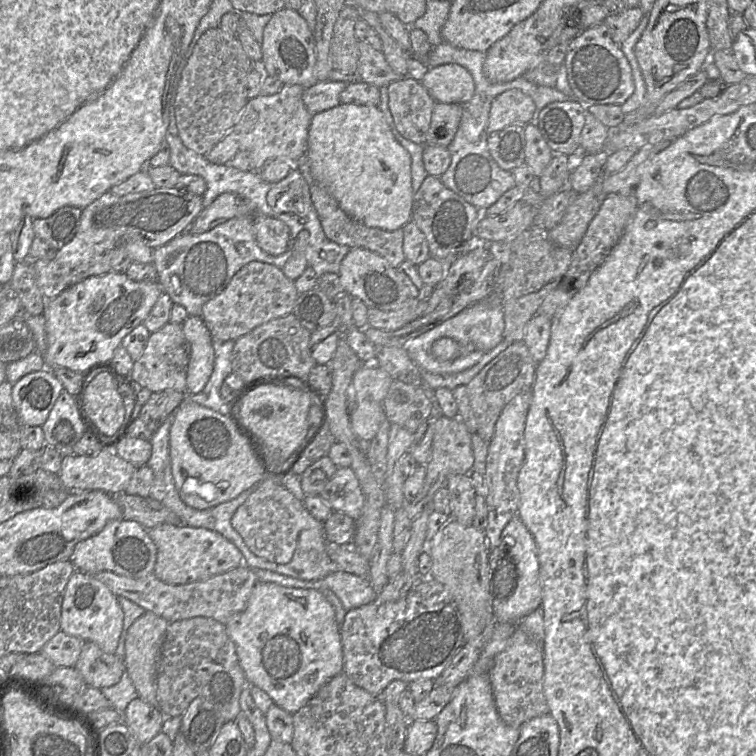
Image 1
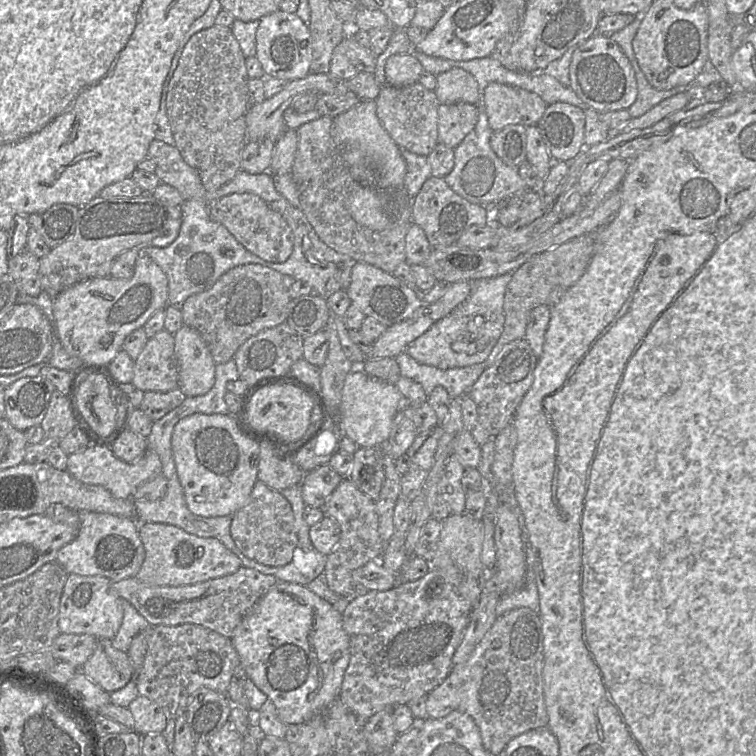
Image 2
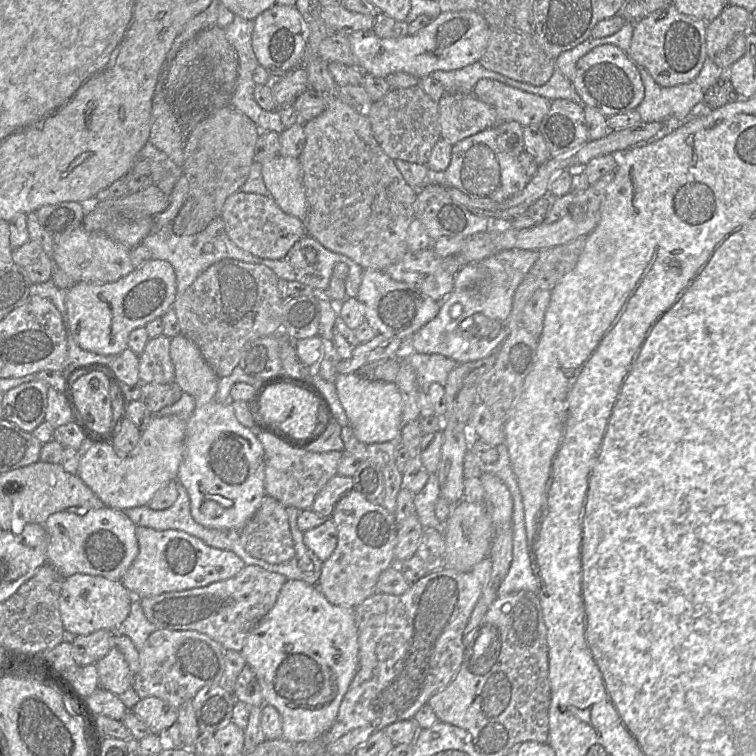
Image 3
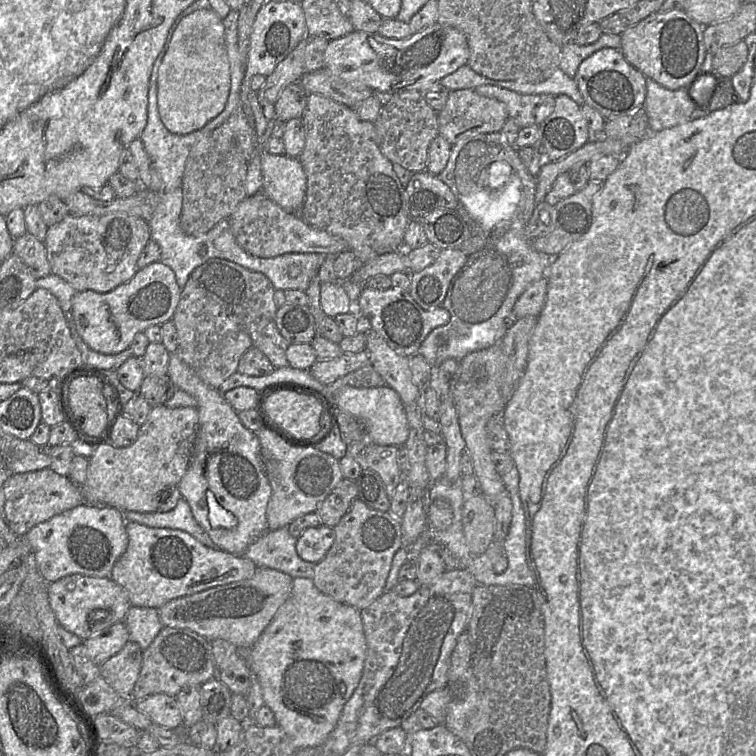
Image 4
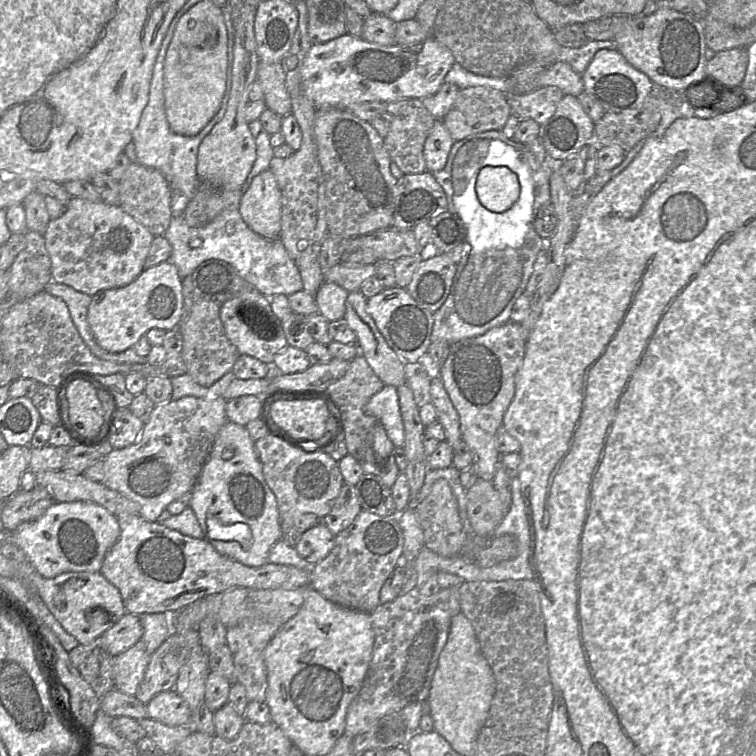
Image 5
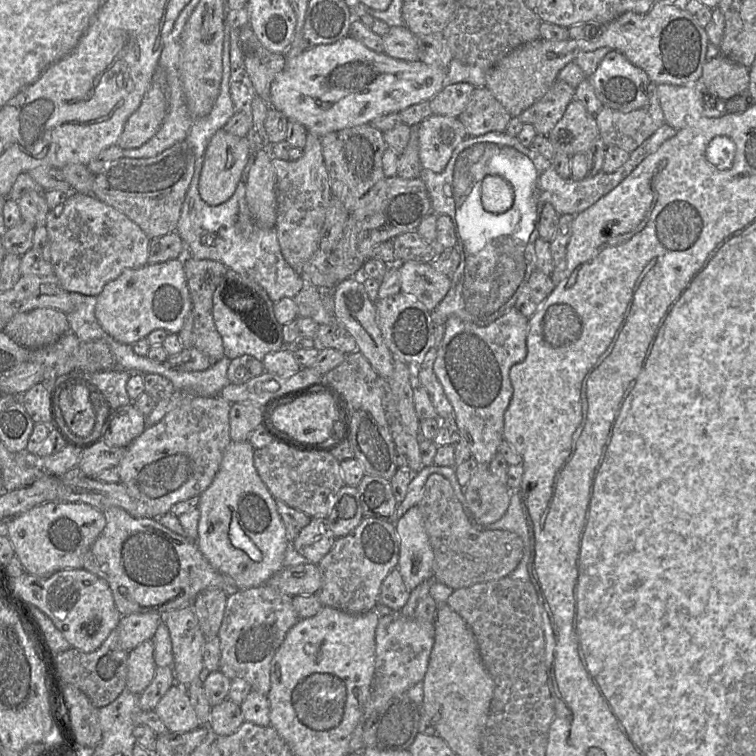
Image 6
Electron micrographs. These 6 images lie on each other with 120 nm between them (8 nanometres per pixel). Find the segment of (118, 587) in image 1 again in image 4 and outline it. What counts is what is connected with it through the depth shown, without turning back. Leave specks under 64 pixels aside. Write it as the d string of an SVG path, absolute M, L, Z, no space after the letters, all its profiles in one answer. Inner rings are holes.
M257 567L250 579L178 597L156 609L163 627L190 629L209 641L223 639L237 648L251 648L290 596L292 584L287 574Z

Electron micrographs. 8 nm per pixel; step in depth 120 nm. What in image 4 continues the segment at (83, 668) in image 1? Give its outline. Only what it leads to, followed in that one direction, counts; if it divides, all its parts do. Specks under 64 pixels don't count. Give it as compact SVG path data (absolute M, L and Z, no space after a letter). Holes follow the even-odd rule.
M129 640L123 648L99 665L100 676L122 697L130 697L138 679L143 649Z

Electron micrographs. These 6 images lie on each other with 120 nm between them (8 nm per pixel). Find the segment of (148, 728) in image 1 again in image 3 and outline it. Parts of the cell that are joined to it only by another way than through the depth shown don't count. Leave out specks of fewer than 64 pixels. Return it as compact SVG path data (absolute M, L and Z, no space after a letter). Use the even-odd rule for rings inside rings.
M157 697L140 699L131 710L151 730L164 738L164 732L178 719L178 709Z

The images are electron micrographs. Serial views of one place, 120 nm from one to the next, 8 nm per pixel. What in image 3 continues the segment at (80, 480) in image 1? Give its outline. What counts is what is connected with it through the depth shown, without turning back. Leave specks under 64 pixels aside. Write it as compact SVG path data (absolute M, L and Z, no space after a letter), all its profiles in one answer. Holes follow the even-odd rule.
M153 415L147 428L141 432L137 447L127 456L118 455L112 445L89 445L84 442L77 450L81 454L78 477L105 507L123 511L147 505L164 483L177 480L178 469L184 456L186 421L176 416Z

